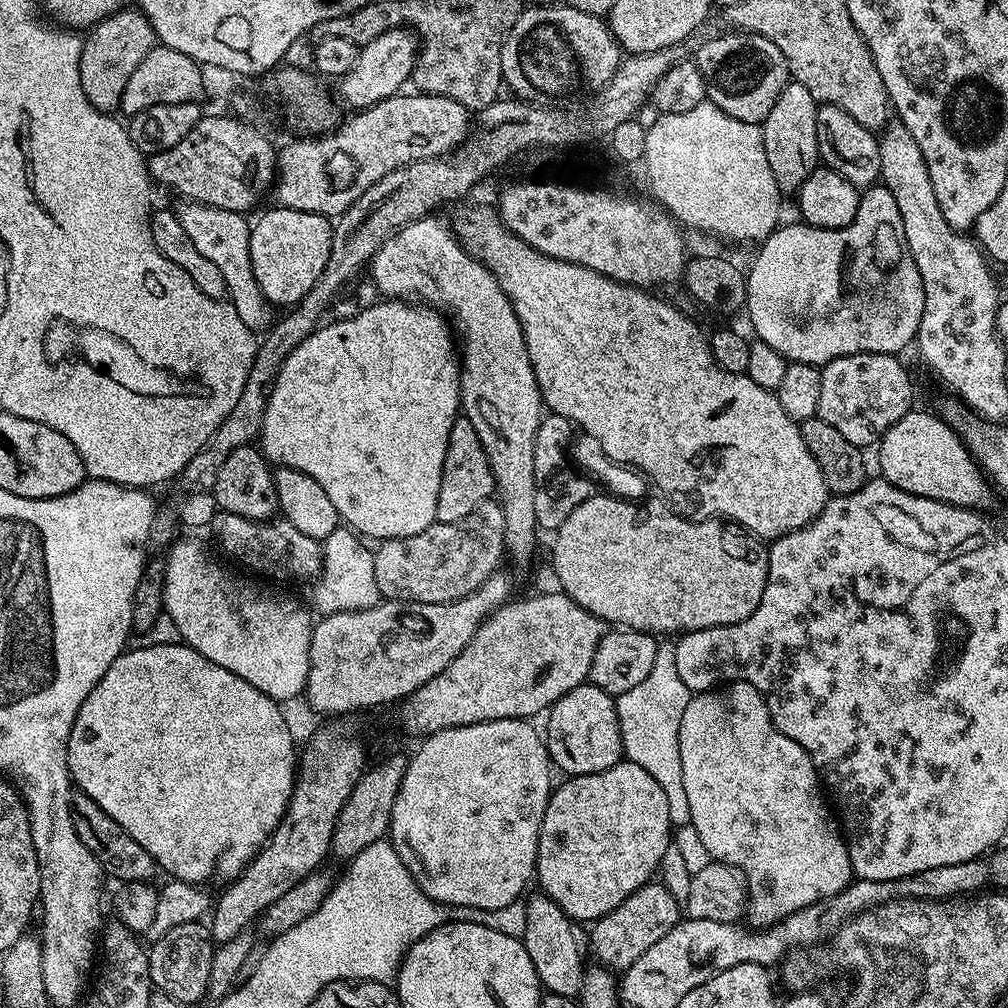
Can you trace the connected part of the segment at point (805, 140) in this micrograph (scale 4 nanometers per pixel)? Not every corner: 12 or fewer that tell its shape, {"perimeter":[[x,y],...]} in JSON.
{"perimeter":[[789,82],[762,122],[782,194],[821,163],[818,102]]}

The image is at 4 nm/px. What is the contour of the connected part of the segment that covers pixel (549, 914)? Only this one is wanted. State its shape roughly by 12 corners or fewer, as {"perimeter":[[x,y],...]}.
{"perimeter":[[548,896],[526,900],[522,937],[541,985],[575,997],[586,970],[573,921]]}

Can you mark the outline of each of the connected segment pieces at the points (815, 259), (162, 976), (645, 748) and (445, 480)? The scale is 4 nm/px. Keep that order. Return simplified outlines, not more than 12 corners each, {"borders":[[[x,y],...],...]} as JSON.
{"borders":[[[894,194],[777,227],[746,272],[755,339],[794,364],[900,354],[924,288]],[[197,922],[148,952],[153,985],[186,1006],[208,996],[214,941]],[[676,645],[615,697],[624,756],[666,790],[670,822],[690,821],[680,722],[690,693]],[[469,420],[450,426],[438,466],[436,523],[458,522],[495,493]]]}

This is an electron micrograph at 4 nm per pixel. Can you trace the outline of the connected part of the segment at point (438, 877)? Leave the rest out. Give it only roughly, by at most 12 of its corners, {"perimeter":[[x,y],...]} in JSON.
{"perimeter":[[527,719],[433,732],[390,836],[440,904],[525,895],[548,805]]}

